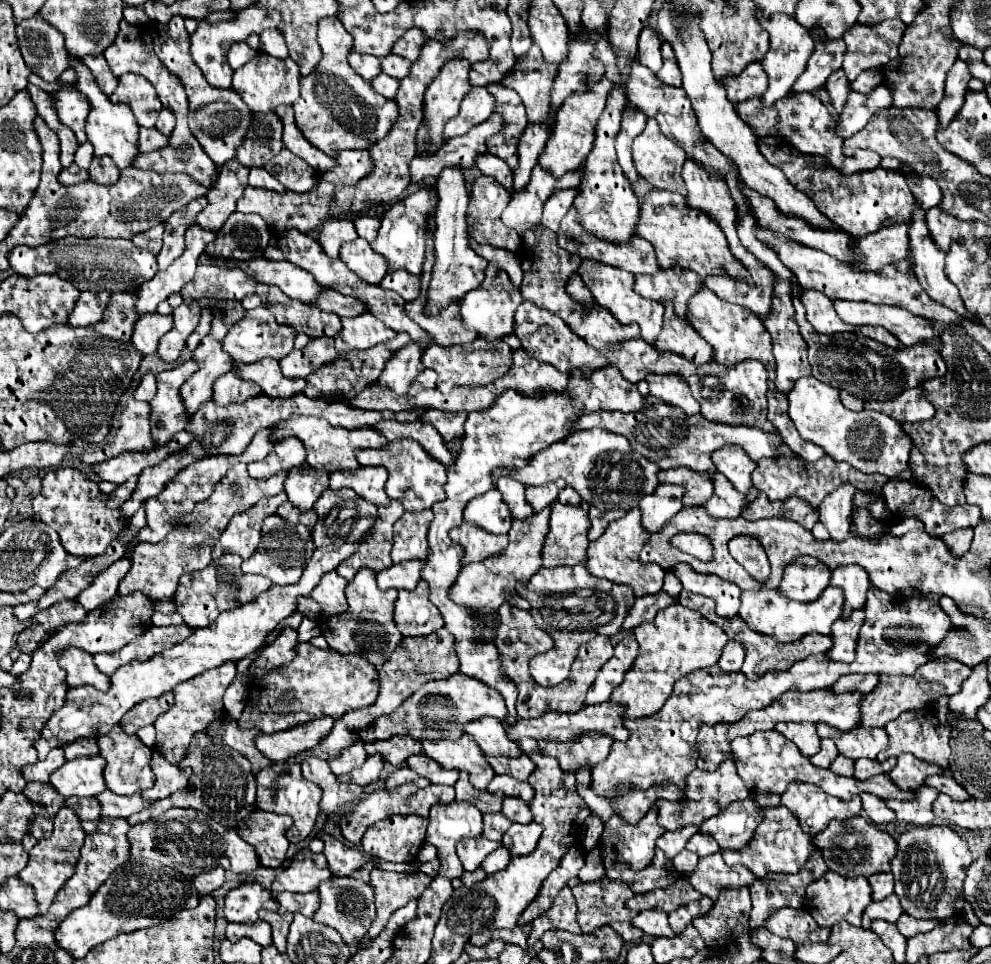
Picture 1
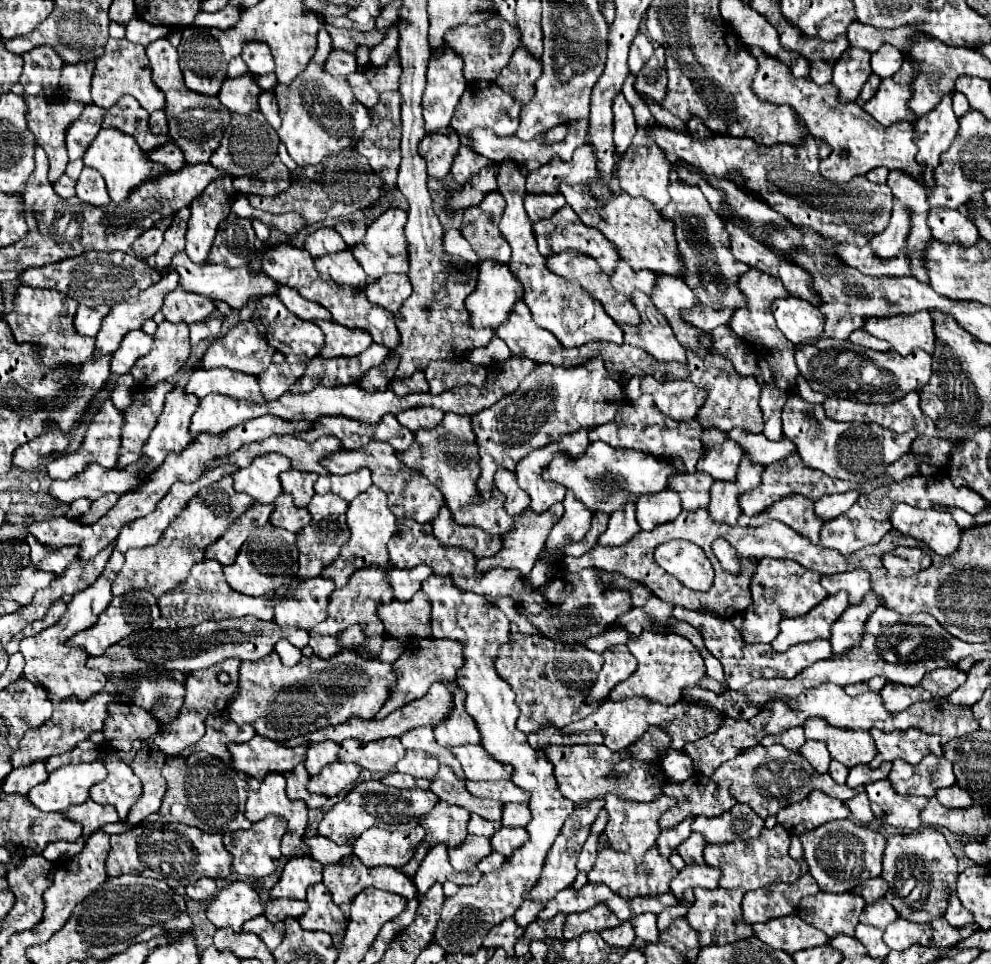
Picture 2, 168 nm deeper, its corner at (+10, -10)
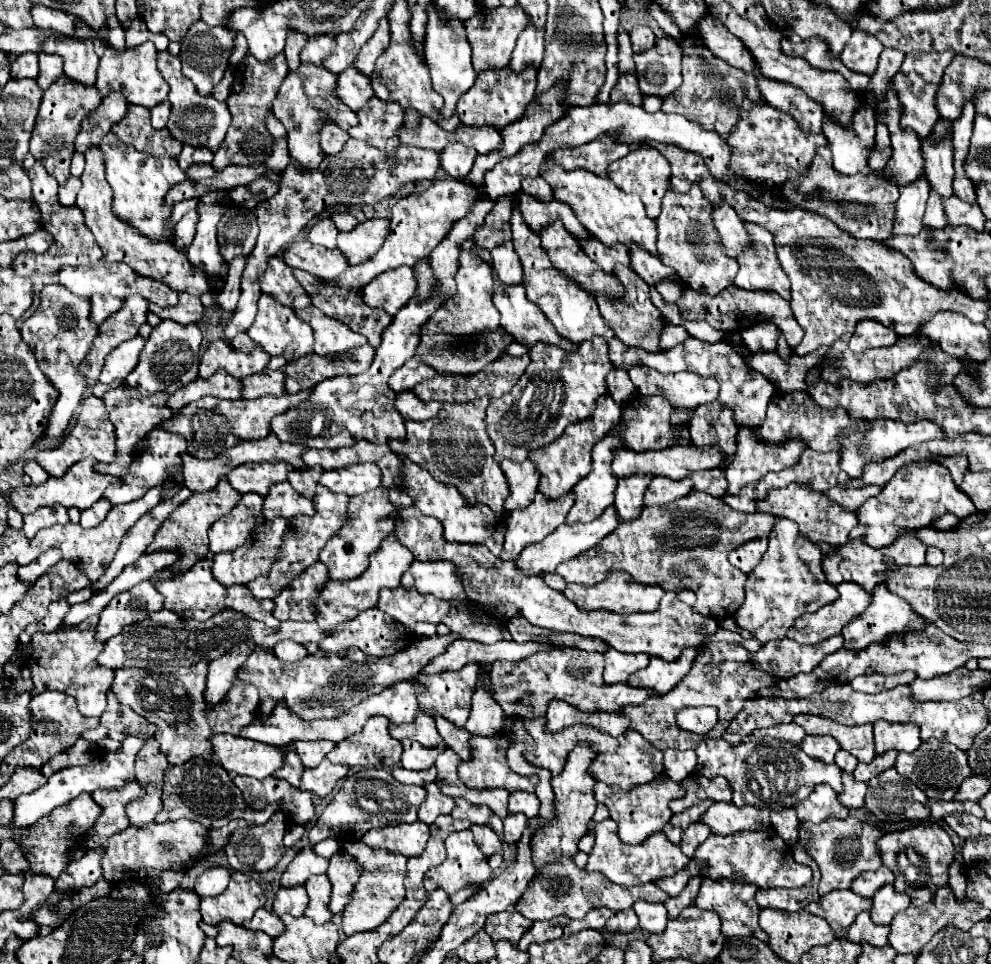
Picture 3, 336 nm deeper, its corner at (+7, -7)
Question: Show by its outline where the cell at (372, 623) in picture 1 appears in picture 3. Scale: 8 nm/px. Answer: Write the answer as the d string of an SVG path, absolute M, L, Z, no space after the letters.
M388 535L382 543L380 549L376 549L376 553L372 553L370 557L370 565L368 569L356 577L356 581L330 581L318 595L316 603L314 603L314 611L316 611L316 623L322 629L332 631L336 625L356 617L360 611L364 609L372 609L376 607L378 601L378 591L382 587L390 587L394 589L396 585L400 585L400 577L402 573L408 569L408 565L412 565L414 555L392 535Z

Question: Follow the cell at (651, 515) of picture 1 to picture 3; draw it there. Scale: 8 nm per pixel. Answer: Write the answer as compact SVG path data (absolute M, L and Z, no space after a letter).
M654 477L650 487L646 489L646 495L644 495L644 503L646 505L662 505L662 503L668 503L668 501L676 501L676 497L684 497L688 491L692 491L692 479L690 477L684 477L680 481L672 481L668 477Z

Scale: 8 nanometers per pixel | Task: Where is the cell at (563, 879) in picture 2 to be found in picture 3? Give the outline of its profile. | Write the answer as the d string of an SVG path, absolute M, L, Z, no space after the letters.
M576 745L568 757L566 757L566 765L562 769L562 773L558 777L552 777L552 789L554 789L554 805L556 805L556 821L550 821L546 825L542 825L534 837L532 837L532 855L534 855L534 865L536 869L540 869L546 863L556 861L556 857L574 857L578 853L576 841L588 831L588 821L594 815L596 809L596 799L592 793L594 787L594 777L588 773L592 761L596 759L596 751L588 745Z

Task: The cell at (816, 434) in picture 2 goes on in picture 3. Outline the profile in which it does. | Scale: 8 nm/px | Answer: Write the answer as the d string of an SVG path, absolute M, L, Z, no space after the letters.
M878 419L878 421L872 421L872 429L868 433L848 433L848 437L844 437L844 445L840 449L840 455L842 455L840 469L844 469L850 477L860 477L860 473L868 461L884 461L920 441L942 439L942 437L944 437L944 431L934 421L916 421L916 423L908 425L902 421Z

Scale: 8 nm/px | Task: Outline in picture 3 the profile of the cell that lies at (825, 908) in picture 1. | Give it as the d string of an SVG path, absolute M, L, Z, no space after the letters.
M850 889L832 891L806 907L808 913L824 917L832 925L832 929L838 937L844 937L844 929L848 929L848 925L852 925L852 921L856 919L858 913L870 911L870 909L872 909L872 899L860 897L860 895L852 893Z

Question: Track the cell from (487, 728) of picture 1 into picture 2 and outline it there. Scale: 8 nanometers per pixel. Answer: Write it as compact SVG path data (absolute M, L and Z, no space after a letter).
M449 682L447 686L455 696L455 702L453 702L455 708L453 708L453 716L449 716L445 724L435 728L437 742L447 748L465 746L465 744L481 744L477 722L465 712L465 696L461 696L461 690L457 688L455 682Z

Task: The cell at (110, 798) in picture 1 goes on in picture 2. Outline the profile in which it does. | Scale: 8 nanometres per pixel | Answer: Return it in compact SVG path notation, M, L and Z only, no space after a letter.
M87 800L81 806L73 806L69 808L69 812L65 814L69 820L83 824L83 834L93 834L99 828L103 828L109 822L117 822L119 814L117 810L109 804L109 806L101 806L93 800Z

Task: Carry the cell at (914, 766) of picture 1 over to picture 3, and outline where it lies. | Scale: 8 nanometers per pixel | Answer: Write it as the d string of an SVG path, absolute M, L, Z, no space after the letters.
M924 741L912 753L898 753L894 767L902 777L916 781L916 785L920 785L920 789L924 789L924 793L930 799L946 799L946 801L952 801L962 781L972 775L972 769L968 765L968 755L956 749L952 743L942 743L942 741Z

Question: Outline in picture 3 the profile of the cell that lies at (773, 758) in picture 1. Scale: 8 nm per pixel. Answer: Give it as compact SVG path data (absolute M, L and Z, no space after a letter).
M754 735L744 737L744 741L740 745L730 745L726 743L722 737L720 739L704 739L698 747L696 747L696 757L698 757L698 765L696 765L696 773L704 775L704 777L716 777L722 775L728 779L730 789L732 789L732 803L736 807L744 807L744 805L754 805L758 809L786 809L786 807L794 807L798 801L802 801L804 797L808 797L812 793L812 789L820 783L830 785L836 793L840 793L842 787L842 771L838 765L828 765L820 759L812 759L806 757L804 751L800 751L796 745L788 743L788 741L780 741L780 739L772 739L772 737L758 737L754 739Z

